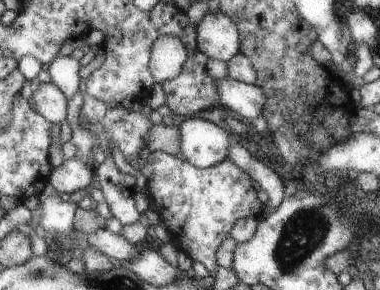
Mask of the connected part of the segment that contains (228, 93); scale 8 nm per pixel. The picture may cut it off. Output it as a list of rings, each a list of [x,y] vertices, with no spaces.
[[[234,78],[216,80],[217,94],[221,104],[229,113],[249,123],[263,114],[263,106],[267,104],[267,96],[255,84],[242,83]]]

